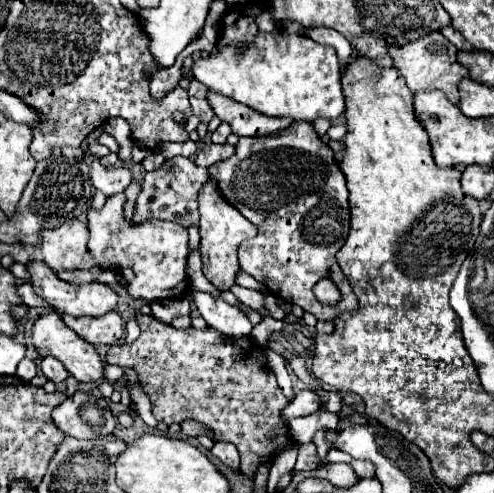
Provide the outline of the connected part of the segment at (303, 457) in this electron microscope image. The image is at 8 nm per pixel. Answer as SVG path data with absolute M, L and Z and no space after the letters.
M312 442L308 444L300 444L300 452L298 452L298 460L296 460L296 466L294 466L294 472L300 472L300 470L314 470L320 466L320 460L316 456L316 446Z

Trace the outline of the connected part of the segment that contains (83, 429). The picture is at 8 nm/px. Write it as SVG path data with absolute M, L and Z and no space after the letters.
M74 392L52 412L52 422L66 432L66 436L78 440L94 440L112 434L116 418L112 416L108 402L102 396L88 392Z

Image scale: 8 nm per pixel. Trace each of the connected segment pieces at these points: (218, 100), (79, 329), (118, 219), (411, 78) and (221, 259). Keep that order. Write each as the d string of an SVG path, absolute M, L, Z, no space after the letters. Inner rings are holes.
M212 90L206 92L208 104L214 110L214 114L232 126L232 132L238 136L268 136L272 132L278 132L282 128L292 126L292 120L280 120L280 118L270 118L264 116L248 106L242 106L240 102L220 96Z
M108 312L100 318L84 318L84 316L68 316L60 314L66 326L70 326L82 340L98 346L98 344L116 344L124 336L124 320L118 312Z
M124 192L108 196L100 210L88 210L88 252L96 266L116 270L124 278L122 284L134 300L166 300L180 298L188 292L186 258L188 254L172 254L172 222L146 222L134 226L124 218Z
M432 32L428 36L422 36L418 40L412 40L400 48L392 46L388 50L388 54L394 60L396 70L404 76L408 88L412 92L420 92L420 90L442 90L448 100L452 104L458 104L460 96L458 96L458 84L464 76L468 76L468 70L464 66L458 64L456 60L456 48L440 34L440 32Z
M206 182L204 190L198 196L200 202L200 256L202 256L202 272L214 284L216 290L226 292L236 284L236 276L240 274L238 264L238 244L246 238L256 236L256 226L248 222L234 206L230 206L218 192L214 182Z

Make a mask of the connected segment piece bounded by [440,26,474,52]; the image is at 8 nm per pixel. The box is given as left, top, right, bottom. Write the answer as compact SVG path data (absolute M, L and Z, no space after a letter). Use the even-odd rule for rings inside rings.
M444 26L440 32L442 32L458 50L466 50L466 52L472 52L472 50L474 50L474 46L472 46L458 30L454 30L452 26Z

